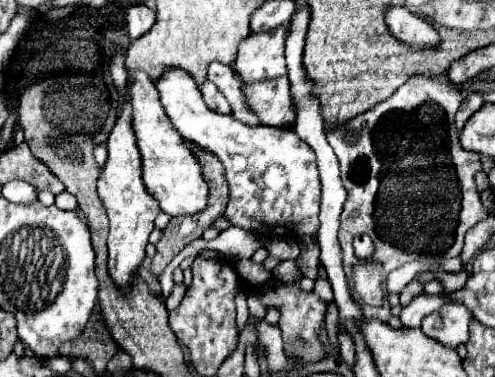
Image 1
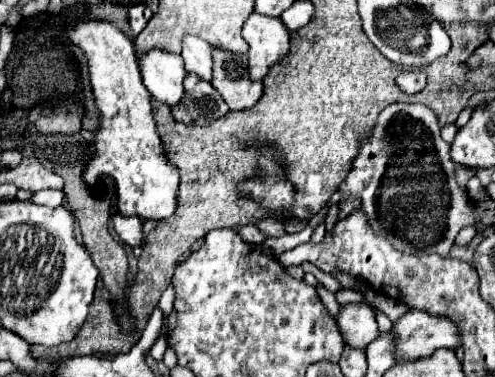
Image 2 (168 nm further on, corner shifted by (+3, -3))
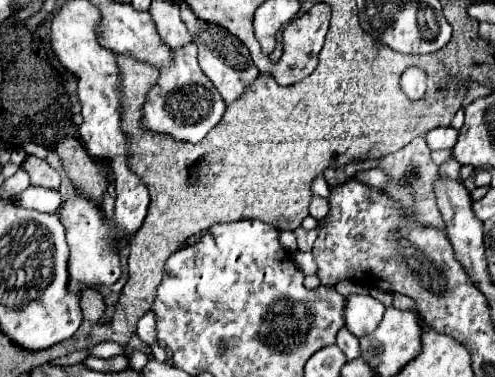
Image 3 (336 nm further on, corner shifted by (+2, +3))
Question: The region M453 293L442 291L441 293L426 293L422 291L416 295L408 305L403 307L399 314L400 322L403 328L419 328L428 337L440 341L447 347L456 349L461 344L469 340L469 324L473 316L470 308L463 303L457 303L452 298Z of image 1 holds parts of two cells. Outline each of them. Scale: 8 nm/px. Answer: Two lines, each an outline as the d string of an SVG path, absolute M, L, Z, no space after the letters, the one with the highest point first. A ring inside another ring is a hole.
M422 291L416 295L408 305L403 307L402 312L399 314L400 322L403 328L419 328L421 327L423 319L434 311L439 311L449 303L452 303L453 293L442 291L441 293L426 293Z
M453 301L426 316L419 329L428 337L456 349L469 340L469 324L472 319L469 307Z

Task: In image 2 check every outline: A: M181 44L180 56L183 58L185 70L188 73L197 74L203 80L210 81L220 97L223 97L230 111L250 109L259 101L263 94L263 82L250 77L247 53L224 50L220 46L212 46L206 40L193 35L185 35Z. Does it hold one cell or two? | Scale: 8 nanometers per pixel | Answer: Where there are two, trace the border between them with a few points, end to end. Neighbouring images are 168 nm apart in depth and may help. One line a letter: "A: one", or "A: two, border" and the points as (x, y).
A: two, border (213, 46), (211, 48), (212, 65), (210, 80)

